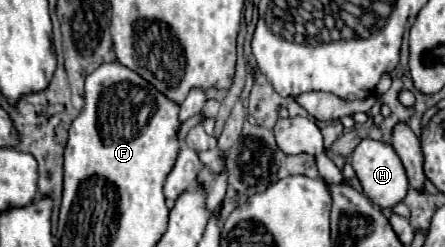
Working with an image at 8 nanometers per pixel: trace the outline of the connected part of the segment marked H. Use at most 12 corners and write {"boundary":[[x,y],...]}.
{"boundary":[[362,139],[350,163],[382,209],[400,203],[408,179],[390,143]]}

